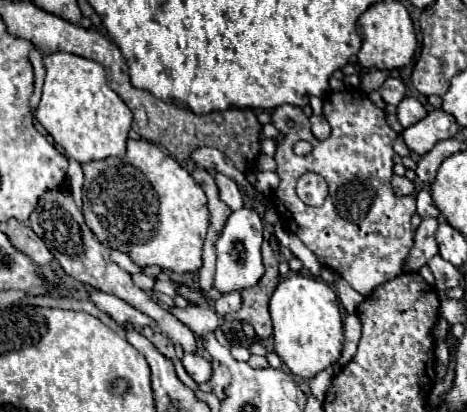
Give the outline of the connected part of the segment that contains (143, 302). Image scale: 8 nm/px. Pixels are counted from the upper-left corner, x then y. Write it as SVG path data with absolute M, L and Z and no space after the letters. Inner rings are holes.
M64 189L46 191L44 197L40 199L36 211L30 215L30 225L32 225L34 233L46 243L50 253L58 259L58 263L62 265L66 275L74 277L76 281L80 281L84 285L96 287L104 293L112 293L112 295L120 297L122 301L130 303L132 307L136 307L138 311L142 311L150 319L154 319L156 327L160 327L160 331L164 335L168 335L172 343L180 345L184 349L184 353L196 353L198 351L198 337L182 321L178 321L168 309L162 309L156 301L152 301L148 293L138 289L132 283L130 273L126 273L124 269L120 269L116 263L110 261L108 249L102 243L98 243L98 239L92 235L92 231L84 223L84 217L78 211L78 207L76 207L76 203L68 191L64 191Z

